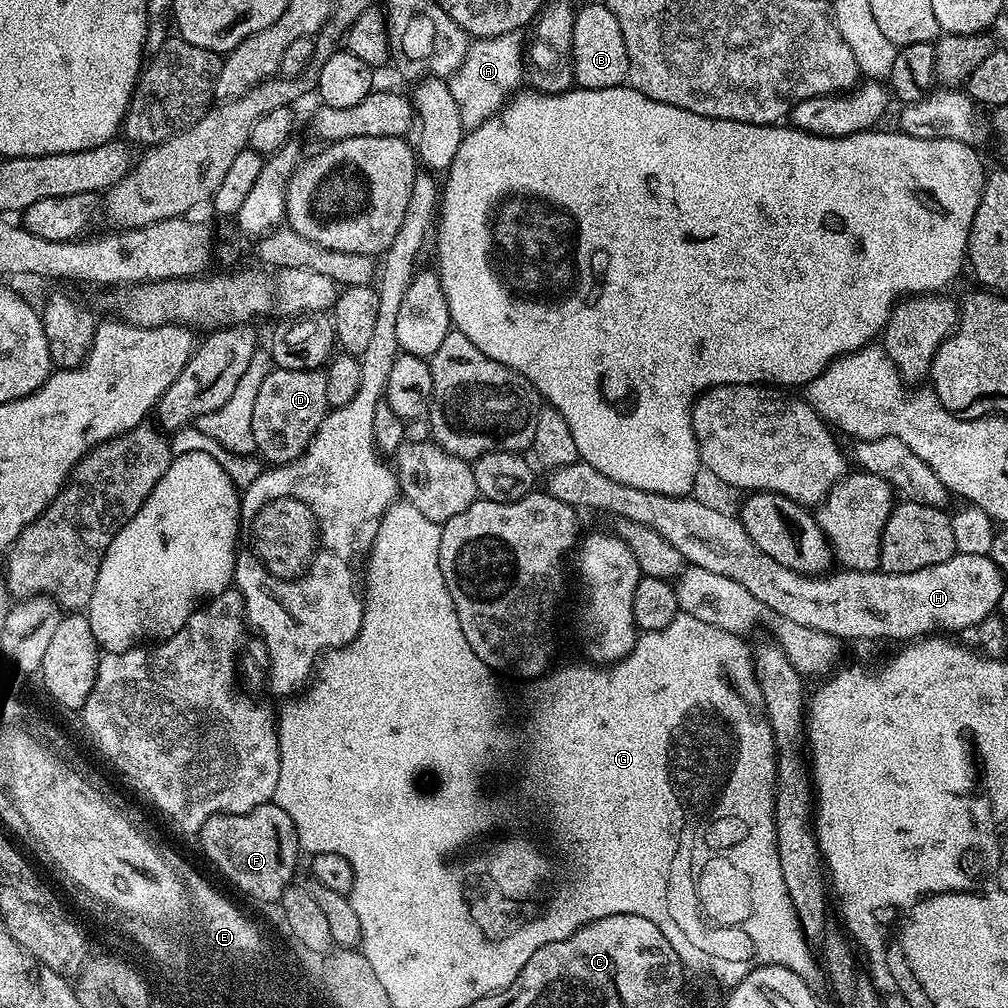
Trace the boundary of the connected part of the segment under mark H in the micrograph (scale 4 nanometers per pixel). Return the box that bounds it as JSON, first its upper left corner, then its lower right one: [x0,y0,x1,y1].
[740,552,1006,642]

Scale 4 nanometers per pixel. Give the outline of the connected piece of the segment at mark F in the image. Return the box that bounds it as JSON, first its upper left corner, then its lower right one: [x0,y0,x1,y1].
[198,802,302,901]

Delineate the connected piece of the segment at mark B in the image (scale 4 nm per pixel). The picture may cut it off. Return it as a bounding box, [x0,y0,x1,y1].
[570,3,628,88]

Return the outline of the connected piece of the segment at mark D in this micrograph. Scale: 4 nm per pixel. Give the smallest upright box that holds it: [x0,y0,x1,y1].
[252,367,329,466]

